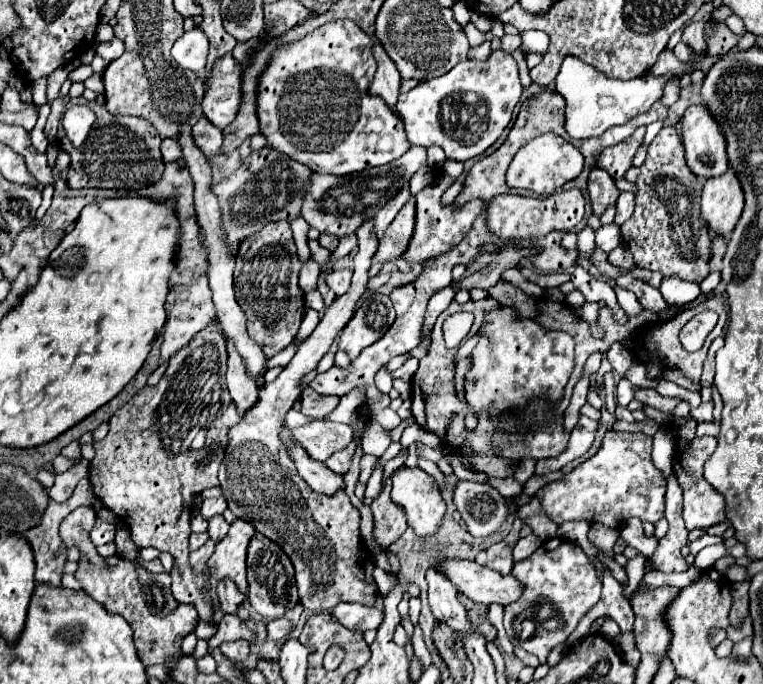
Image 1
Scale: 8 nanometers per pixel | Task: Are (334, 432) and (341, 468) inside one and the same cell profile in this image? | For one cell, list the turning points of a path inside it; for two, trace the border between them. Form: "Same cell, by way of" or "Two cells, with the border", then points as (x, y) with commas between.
Two cells, with the border (323, 462), (334, 452), (347, 447), (350, 440), (356, 435)

